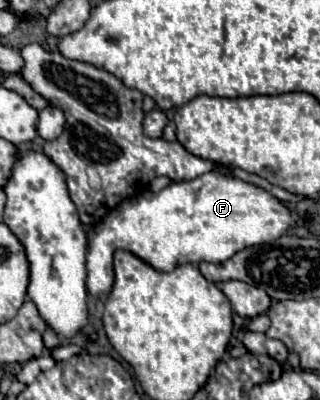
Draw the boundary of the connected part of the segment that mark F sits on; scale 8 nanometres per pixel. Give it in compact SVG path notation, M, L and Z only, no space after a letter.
M218 171L172 183L158 193L144 191L122 201L88 231L86 287L94 297L112 289L112 255L116 249L126 249L162 272L186 263L222 263L250 245L276 241L288 233L294 217L296 213L266 189Z

